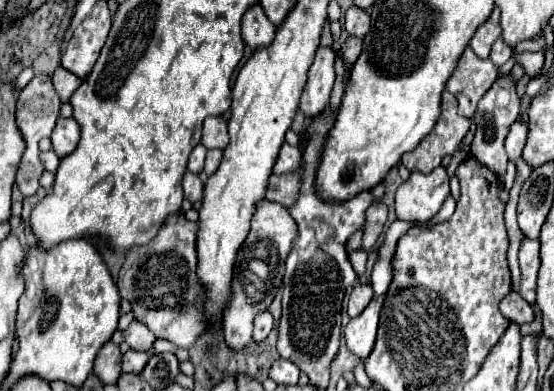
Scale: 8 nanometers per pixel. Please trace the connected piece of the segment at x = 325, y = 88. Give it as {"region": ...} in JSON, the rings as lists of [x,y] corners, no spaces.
{"region":[[[320,48],[316,52],[316,58],[308,70],[308,82],[300,98],[300,112],[306,118],[314,118],[314,114],[322,114],[324,108],[328,106],[336,78],[334,58],[336,54],[332,48]]]}

